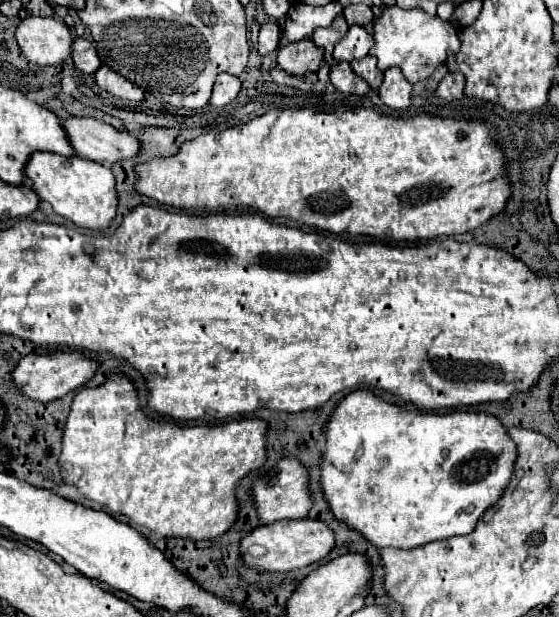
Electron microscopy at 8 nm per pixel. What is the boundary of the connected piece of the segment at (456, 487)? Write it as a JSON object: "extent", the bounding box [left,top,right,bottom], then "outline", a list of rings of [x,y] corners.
{"extent":[321,389,517,549],"outline":[[[369,389],[349,393],[325,427],[327,445],[321,463],[325,499],[337,519],[361,531],[377,547],[413,549],[437,539],[467,535],[477,519],[499,501],[509,485],[517,445],[503,423],[489,413],[419,413],[377,397]]]}

